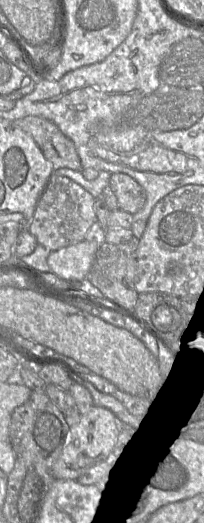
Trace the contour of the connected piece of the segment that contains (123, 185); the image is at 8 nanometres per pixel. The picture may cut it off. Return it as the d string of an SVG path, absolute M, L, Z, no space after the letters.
M112 173L109 186L114 191L120 210L133 215L145 205L145 190L128 174Z

